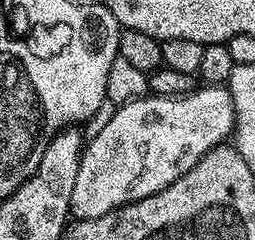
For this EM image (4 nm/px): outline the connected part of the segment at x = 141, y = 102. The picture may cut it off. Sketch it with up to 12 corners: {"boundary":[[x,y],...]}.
{"boundary":[[223,85],[120,103],[86,140],[71,215],[183,175],[235,129]]}

